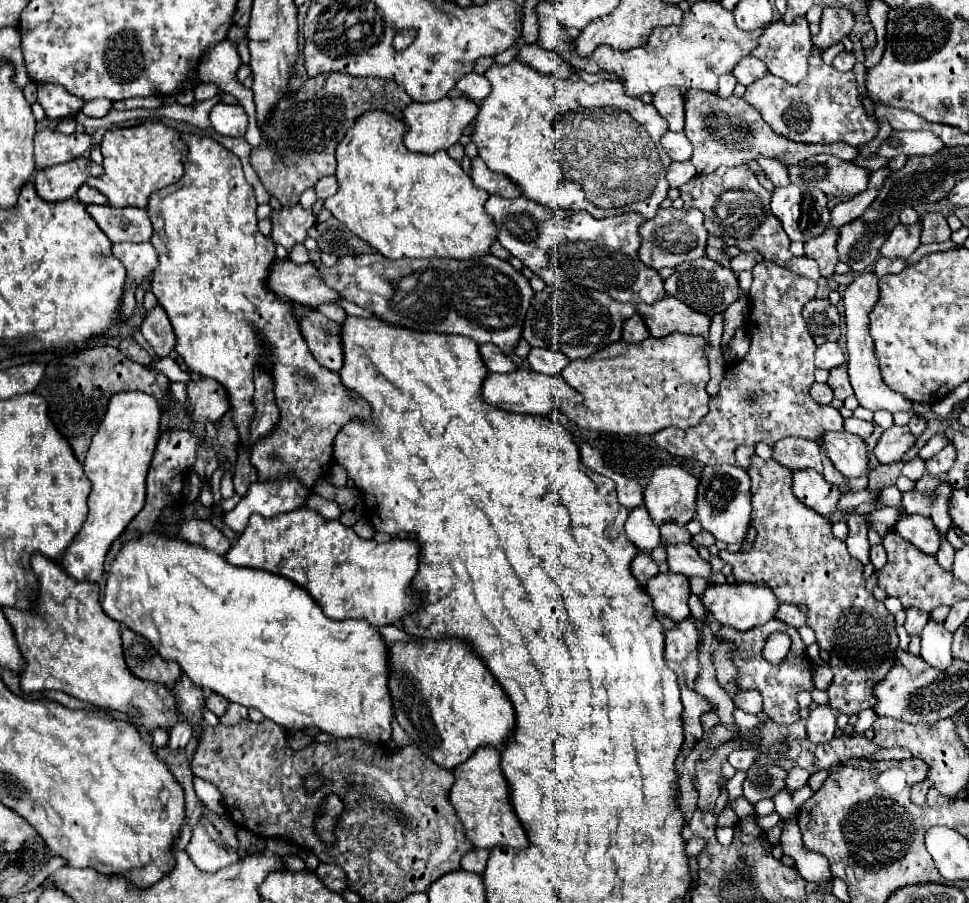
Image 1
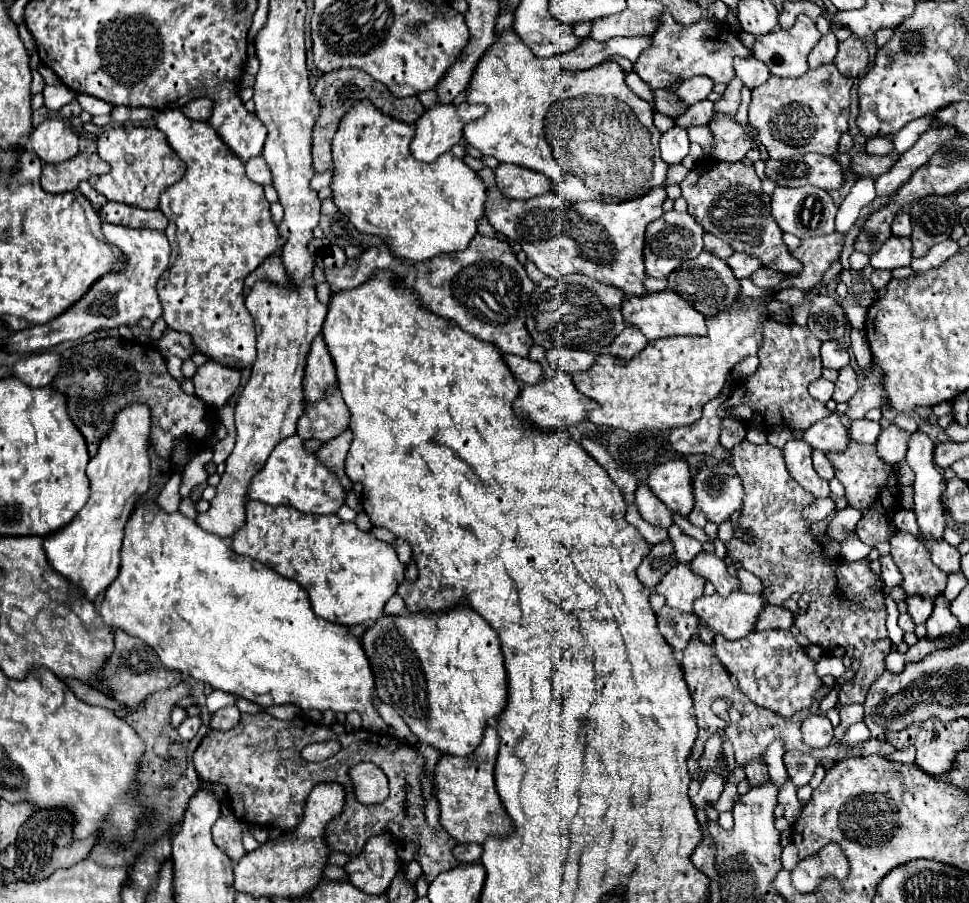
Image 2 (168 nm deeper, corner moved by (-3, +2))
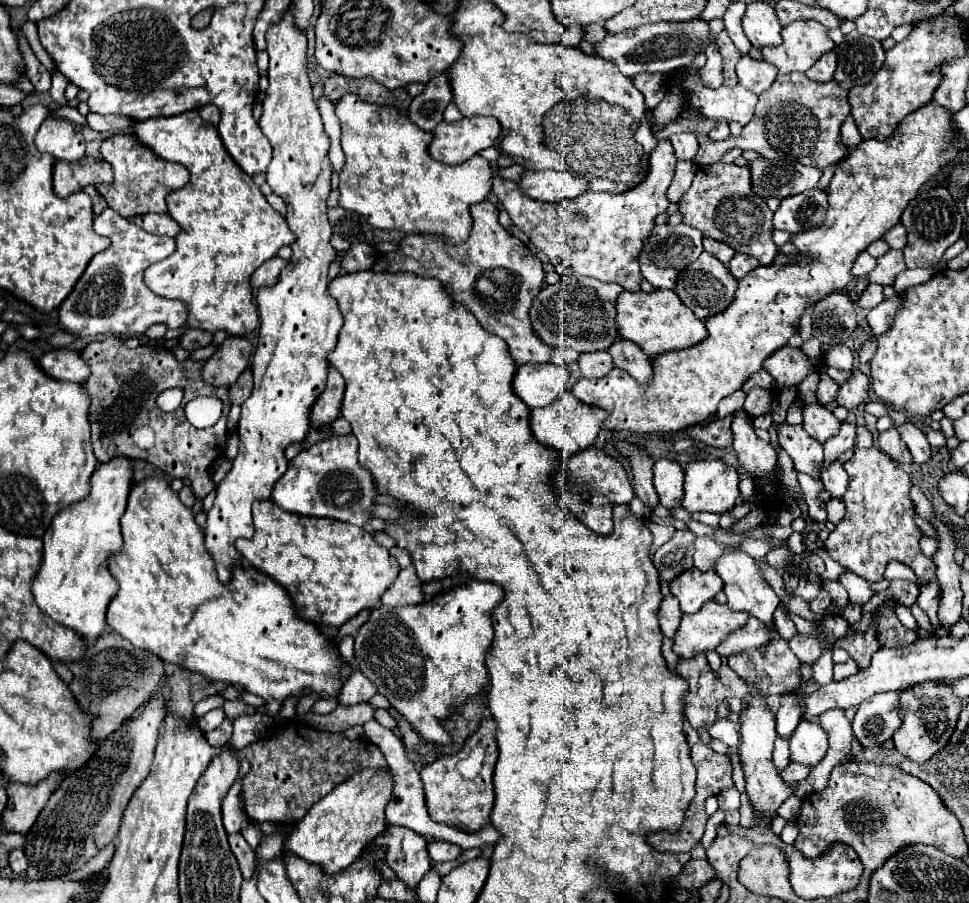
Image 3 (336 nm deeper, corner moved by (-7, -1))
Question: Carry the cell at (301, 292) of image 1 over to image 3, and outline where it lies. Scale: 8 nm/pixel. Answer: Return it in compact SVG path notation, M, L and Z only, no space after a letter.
M270 258L266 260L262 266L256 268L256 272L250 276L250 284L252 288L260 288L260 286L272 286L274 282L278 282L278 276L282 272L282 268L286 266L286 260L282 258Z

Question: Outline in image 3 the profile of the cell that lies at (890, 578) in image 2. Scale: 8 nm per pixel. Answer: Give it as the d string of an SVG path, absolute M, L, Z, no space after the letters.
M894 580L894 582L890 582L890 588L888 588L888 598L894 598L896 602L900 602L906 608L916 604L918 594L920 594L918 584L904 582L904 580Z

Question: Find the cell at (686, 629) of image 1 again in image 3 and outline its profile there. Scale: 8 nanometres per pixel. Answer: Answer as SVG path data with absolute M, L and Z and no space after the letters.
M670 594L662 600L662 606L658 610L658 622L660 622L660 630L668 636L668 638L674 638L674 632L678 630L678 622L682 618L682 612L680 612L680 606L678 606L678 600Z

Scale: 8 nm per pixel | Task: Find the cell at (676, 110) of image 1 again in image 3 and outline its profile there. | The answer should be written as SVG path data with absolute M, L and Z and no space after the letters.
M710 44L706 48L706 64L702 66L700 74L702 74L702 82L706 82L706 86L710 88L718 88L724 84L724 74L722 74L722 68L724 68L724 60L722 60L722 54L718 52L718 46L716 44Z

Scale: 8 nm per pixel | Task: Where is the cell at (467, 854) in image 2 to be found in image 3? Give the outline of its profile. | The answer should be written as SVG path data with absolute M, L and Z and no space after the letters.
M434 840L434 842L428 844L428 854L430 854L430 858L432 858L434 862L450 862L450 860L454 860L460 852L462 852L462 848L454 846L454 844L450 844L450 842L438 842L438 840Z

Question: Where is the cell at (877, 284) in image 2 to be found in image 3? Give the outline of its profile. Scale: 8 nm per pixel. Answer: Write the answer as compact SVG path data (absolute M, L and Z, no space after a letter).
M868 284L868 288L862 292L862 296L858 298L858 306L864 308L864 310L872 310L878 302L882 302L884 296L882 296L882 286L878 284Z

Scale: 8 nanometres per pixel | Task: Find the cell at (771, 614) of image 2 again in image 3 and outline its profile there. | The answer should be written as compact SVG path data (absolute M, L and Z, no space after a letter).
M748 618L746 626L730 632L728 638L718 644L716 652L720 654L720 658L728 658L732 654L738 654L738 652L744 652L750 648L760 648L762 642L766 642L766 634L778 636L776 628L774 630L762 630L762 622L758 622L756 618Z

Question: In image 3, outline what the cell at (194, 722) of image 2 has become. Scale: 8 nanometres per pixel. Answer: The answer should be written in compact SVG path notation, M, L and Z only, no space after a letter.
M210 710L210 712L206 712L202 718L198 718L198 726L200 726L200 730L202 732L210 732L210 730L214 730L214 728L218 728L220 724L222 724L222 720L224 720L224 710Z

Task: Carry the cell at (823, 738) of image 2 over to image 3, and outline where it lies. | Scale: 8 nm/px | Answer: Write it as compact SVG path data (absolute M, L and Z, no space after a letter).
M802 720L790 736L790 762L816 766L828 750L828 736L816 722Z

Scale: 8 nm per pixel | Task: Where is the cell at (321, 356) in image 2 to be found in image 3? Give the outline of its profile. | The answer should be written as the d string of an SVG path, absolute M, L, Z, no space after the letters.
M330 366L326 388L324 388L322 396L318 396L314 406L310 408L310 426L312 428L324 428L340 416L342 394L344 394L344 378L338 376L336 370Z

